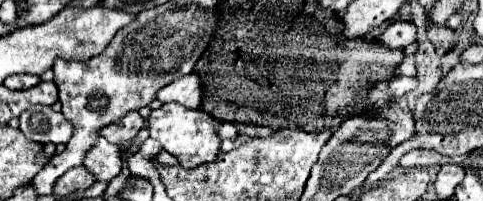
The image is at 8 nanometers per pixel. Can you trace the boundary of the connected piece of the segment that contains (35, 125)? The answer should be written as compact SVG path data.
M29 107L19 117L19 129L31 141L39 143L67 143L73 135L73 127L67 125L63 113L51 107Z

